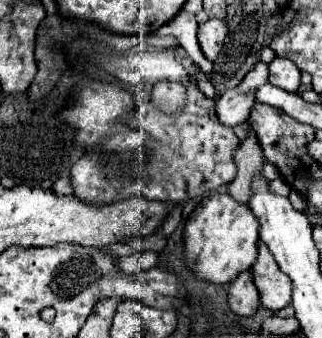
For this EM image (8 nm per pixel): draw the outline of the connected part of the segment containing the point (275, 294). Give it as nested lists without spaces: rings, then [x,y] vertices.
[[[264,243],[258,245],[258,259],[252,265],[254,285],[260,293],[260,303],[270,311],[280,311],[292,301],[290,279],[278,269],[270,249]]]

